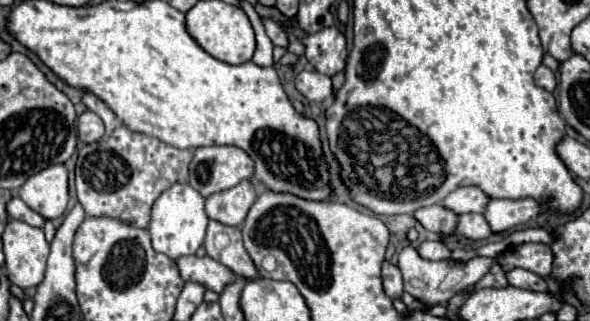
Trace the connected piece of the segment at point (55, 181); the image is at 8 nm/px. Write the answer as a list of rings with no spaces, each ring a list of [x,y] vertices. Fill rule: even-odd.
[[[63,164],[47,166],[27,178],[19,190],[21,200],[43,218],[59,218],[69,202],[67,168]]]

